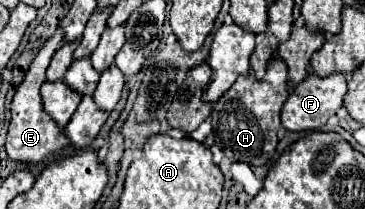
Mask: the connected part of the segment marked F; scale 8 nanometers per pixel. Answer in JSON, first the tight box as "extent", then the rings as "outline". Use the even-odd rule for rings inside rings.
{"extent":[281,74,347,130],"outline":[[[309,74],[301,84],[293,88],[289,98],[281,110],[281,122],[287,130],[319,130],[341,106],[343,96],[347,92],[345,74],[329,74],[325,78],[317,78],[317,74]]]}

